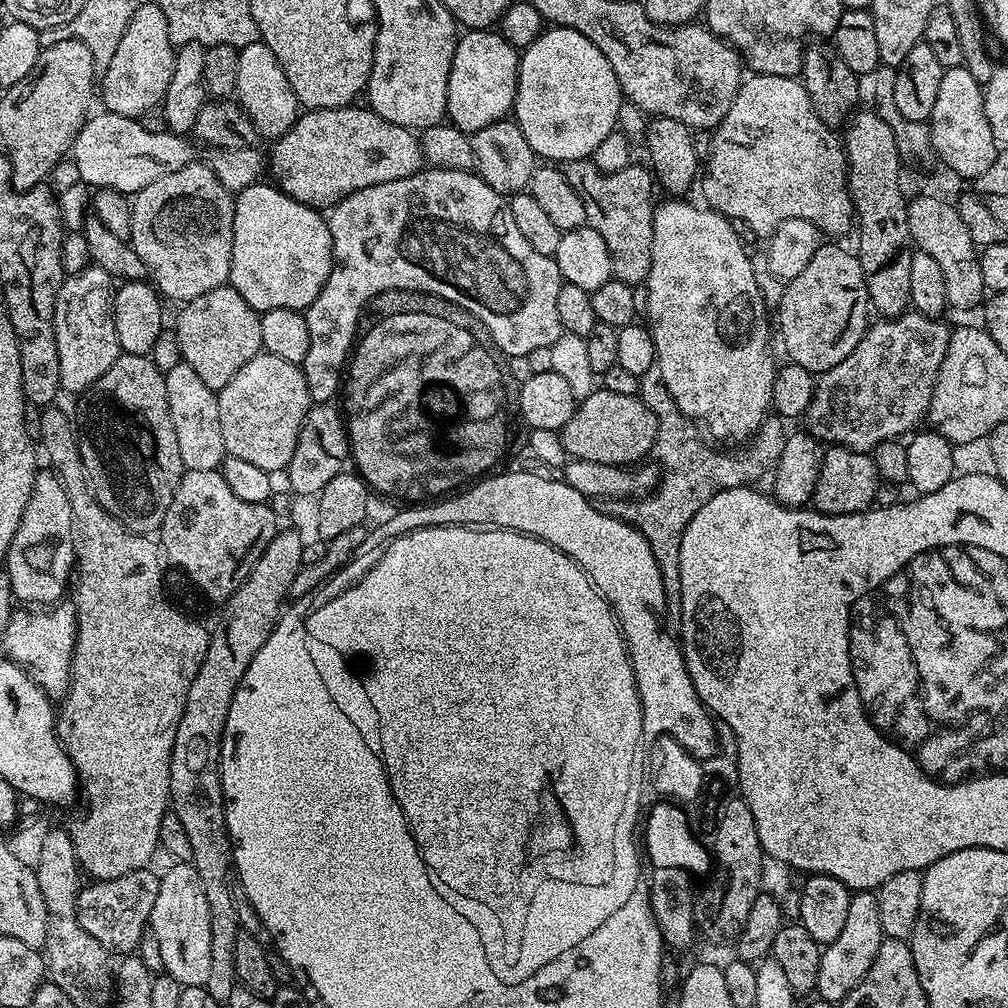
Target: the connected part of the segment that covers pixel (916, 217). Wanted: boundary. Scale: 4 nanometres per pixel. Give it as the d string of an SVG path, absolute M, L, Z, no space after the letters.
M923 194L917 196L917 200L913 199L908 205L908 221L910 222L913 245L919 251L930 254L930 258L934 258L934 262L938 262L938 266L942 270L942 278L946 278L948 302L953 309L956 307L960 312L968 312L971 308L976 307L979 309L985 303L986 289L982 282L982 266L978 255L978 245L970 238L970 230L962 222L957 205L946 200L936 200L932 196Z

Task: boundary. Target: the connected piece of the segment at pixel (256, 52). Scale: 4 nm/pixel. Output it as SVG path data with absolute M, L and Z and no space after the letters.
M262 42L247 44L245 48L239 49L238 82L234 96L250 118L253 133L257 137L265 136L268 142L274 142L286 134L302 111L294 90L290 90L290 81L286 74L282 74L282 66L278 66L278 58L274 58L274 50Z

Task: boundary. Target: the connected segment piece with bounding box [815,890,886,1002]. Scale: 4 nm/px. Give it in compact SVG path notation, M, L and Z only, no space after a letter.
M856 890L852 892L850 906L846 906L846 922L834 942L823 945L818 962L818 978L815 995L829 1002L839 1002L862 982L866 970L874 962L874 954L878 954L878 946L885 939L882 922L878 918L878 898L875 891Z

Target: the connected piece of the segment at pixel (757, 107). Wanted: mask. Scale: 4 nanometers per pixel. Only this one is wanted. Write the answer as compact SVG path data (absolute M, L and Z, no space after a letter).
M752 74L749 77L749 80L747 77L741 83L734 102L730 102L730 110L726 110L726 118L722 118L722 122L717 124L712 132L712 149L707 154L706 167L702 172L702 184L704 180L703 203L714 211L721 212L737 225L743 226L745 224L754 235L761 236L761 238L771 236L774 230L778 230L778 226L782 226L782 222L786 222L790 218L806 218L810 222L814 222L814 226L818 226L821 233L828 238L840 238L836 236L846 235L851 228L853 231L854 209L852 199L848 196L848 169L841 137L827 124L824 124L822 118L818 118L803 83L797 77L762 76L759 74Z

